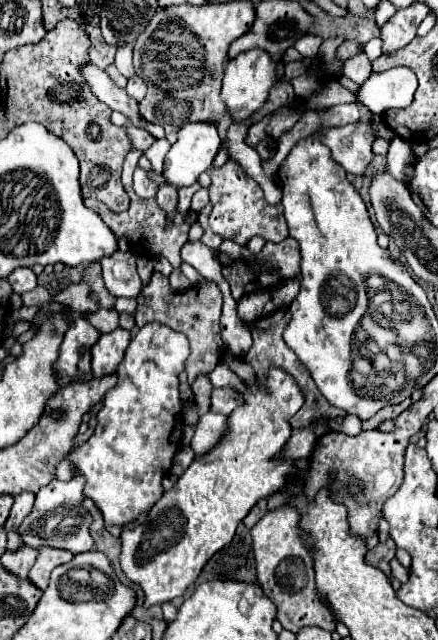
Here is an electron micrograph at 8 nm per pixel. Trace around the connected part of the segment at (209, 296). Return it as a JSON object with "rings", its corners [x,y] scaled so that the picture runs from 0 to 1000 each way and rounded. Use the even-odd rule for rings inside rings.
{"rings":[[[354,423],[354,430],[345,430],[345,442],[331,445],[322,452],[322,458],[313,461],[308,505],[317,511],[326,511],[331,505],[363,502],[363,505],[390,511],[395,517],[413,517],[427,523],[427,530],[436,536],[436,552],[427,558],[422,580],[427,580],[432,598],[441,598],[454,583],[486,580],[491,570],[514,555],[514,539],[509,539],[505,523],[500,523],[505,477],[509,477],[509,467],[505,467],[505,455],[500,455],[495,442],[473,439],[459,445],[441,445],[436,452],[427,452],[418,458],[404,458],[386,448],[386,436],[372,433],[363,423]]]}

